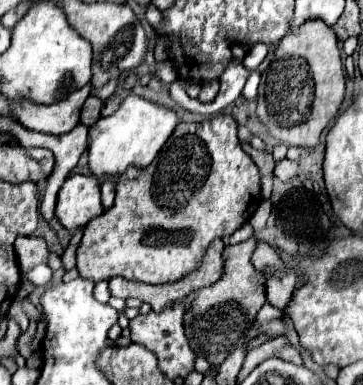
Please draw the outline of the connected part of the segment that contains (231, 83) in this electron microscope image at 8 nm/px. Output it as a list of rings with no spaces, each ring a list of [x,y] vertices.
[[[231,58],[229,68],[225,68],[225,72],[221,74],[221,90],[213,102],[203,104],[199,100],[189,100],[187,92],[177,82],[171,84],[171,98],[177,100],[179,106],[183,106],[191,112],[215,114],[215,112],[221,112],[225,106],[229,106],[233,100],[237,100],[241,96],[241,90],[243,90],[247,76],[249,76],[249,70],[237,58]]]

